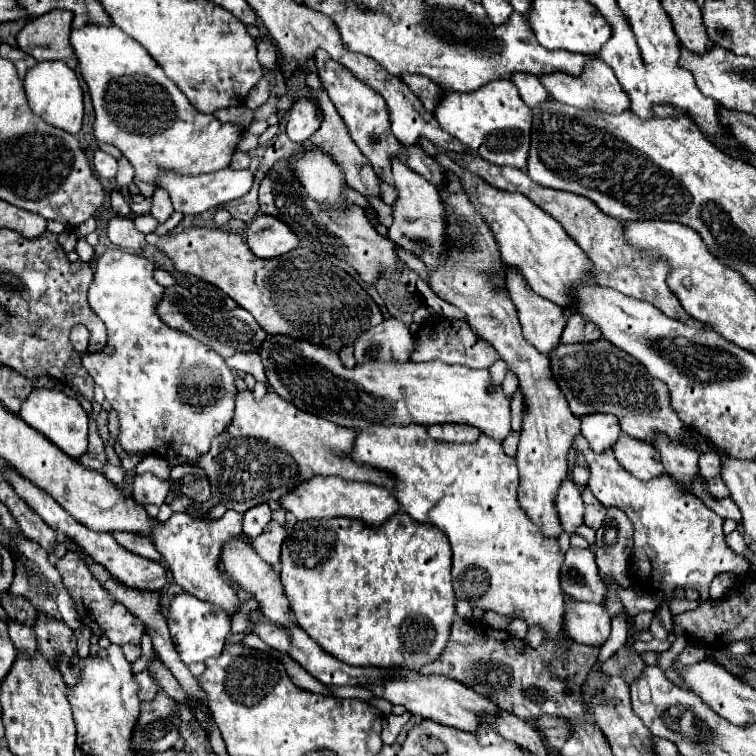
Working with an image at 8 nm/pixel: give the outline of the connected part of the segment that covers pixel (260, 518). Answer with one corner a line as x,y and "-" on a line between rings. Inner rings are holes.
266,503
248,509
244,513
244,533
248,537
252,537
252,539
258,537
264,531
264,527
268,525
268,521
270,521
270,513
272,511
270,511
270,507

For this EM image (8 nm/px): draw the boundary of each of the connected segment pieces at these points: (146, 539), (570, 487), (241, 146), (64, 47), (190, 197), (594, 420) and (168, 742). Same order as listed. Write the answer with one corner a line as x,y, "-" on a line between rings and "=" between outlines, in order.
114,531
114,539
126,547
128,551
152,559
152,561
162,561
160,553
154,547
154,541
150,535
142,535
142,533
128,533
128,531
=
564,479
560,483
558,495
554,499
554,505
556,505
556,511
558,511
560,523
562,523
562,527
568,533
572,533
576,525
584,523
582,521
582,517
584,517
584,505
582,505
580,489
570,479
=
249,131
243,132
240,141
237,145
237,150
249,152
258,146
259,135
250,133
=
54,9
24,25
16,35
18,47
32,55
36,61
64,61
70,69
76,69
78,59
70,47
72,13
=
230,167
208,173
208,175
178,175
172,169
162,169
156,177
156,185
170,193
174,209
184,215
198,215
198,213
214,209
222,203
230,203
234,199
240,199
242,195
246,195
250,191
252,181
254,181
254,175
250,171
236,171
=
592,413
582,417
582,435
590,443
590,449
606,451
610,449
612,441
620,437
620,427
616,417
606,413
=
164,691
154,701
142,703
142,715
132,737
132,745
138,751
168,751
180,739
180,715
178,701

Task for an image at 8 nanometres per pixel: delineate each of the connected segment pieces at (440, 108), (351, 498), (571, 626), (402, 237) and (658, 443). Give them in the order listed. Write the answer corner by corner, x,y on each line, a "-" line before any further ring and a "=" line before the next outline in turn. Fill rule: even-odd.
490,81
488,85
482,85
472,93
456,93
442,89
440,99
436,101
434,117
442,129
446,129
452,137
462,141
470,151
478,153
486,161
496,165
526,167
532,111
528,105
524,105
512,81
=
322,475
306,479
304,485
296,485
290,493
280,497
278,503
284,511
294,513
300,521
304,521
304,519
332,519
332,517
356,517
356,519
366,521
368,525
380,525
392,513
398,511
398,501
384,487
378,487
374,483
358,483
358,481
346,481
342,477
322,477
=
566,599
564,611
564,633
576,643
600,647
606,643
610,633
610,617
598,603
584,603
=
392,159
392,175
394,175
394,187
396,187
396,201
392,203
392,225
386,233
386,237
410,253
414,253
420,261
424,261
430,269
436,263
436,257
440,249
444,247
444,207
440,205
438,189
426,181
422,175
406,167
400,159
=
658,433
654,443
656,451
660,453
664,471
678,479
680,483
694,481
694,475
698,475
698,451
688,449
686,445
680,445
676,441
670,441
664,433

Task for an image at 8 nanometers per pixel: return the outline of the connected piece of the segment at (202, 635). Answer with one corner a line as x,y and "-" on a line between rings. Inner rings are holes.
180,593
170,601
168,627
172,639
176,641
176,649
186,665
206,661
210,657
218,657
222,647
226,645
226,637
230,635
230,615
224,609
214,609
214,605
192,597
190,593

